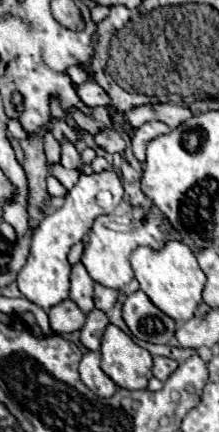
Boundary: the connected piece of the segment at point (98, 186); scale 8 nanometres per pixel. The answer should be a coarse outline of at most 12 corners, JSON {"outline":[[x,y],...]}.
{"outline":[[111,171],[81,175],[45,215],[17,275],[19,291],[49,309],[69,297],[69,249],[123,185]]}

